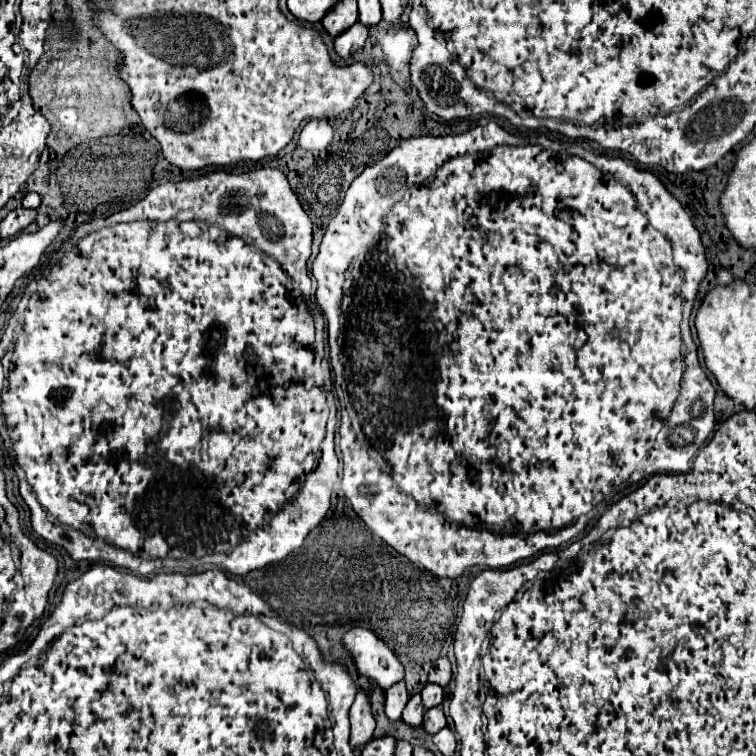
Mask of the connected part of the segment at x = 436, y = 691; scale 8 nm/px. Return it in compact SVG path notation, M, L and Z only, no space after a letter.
M426 683L424 689L422 689L422 701L424 701L424 707L430 709L430 707L436 707L440 705L444 699L444 689L436 683Z

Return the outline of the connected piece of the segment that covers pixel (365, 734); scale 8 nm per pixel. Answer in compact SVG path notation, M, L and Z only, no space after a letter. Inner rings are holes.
M358 689L356 701L350 707L350 723L352 723L352 737L350 745L352 747L364 747L374 733L376 721L370 711L370 697L364 689Z

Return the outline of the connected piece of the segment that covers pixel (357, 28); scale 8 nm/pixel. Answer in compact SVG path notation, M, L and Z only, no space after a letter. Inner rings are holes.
M356 21L352 27L342 31L340 35L336 35L334 47L336 47L340 57L348 57L348 55L352 55L352 53L356 53L358 49L364 47L366 37L368 37L368 25Z

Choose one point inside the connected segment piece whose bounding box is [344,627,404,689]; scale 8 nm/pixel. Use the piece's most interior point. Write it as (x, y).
(372, 657)

